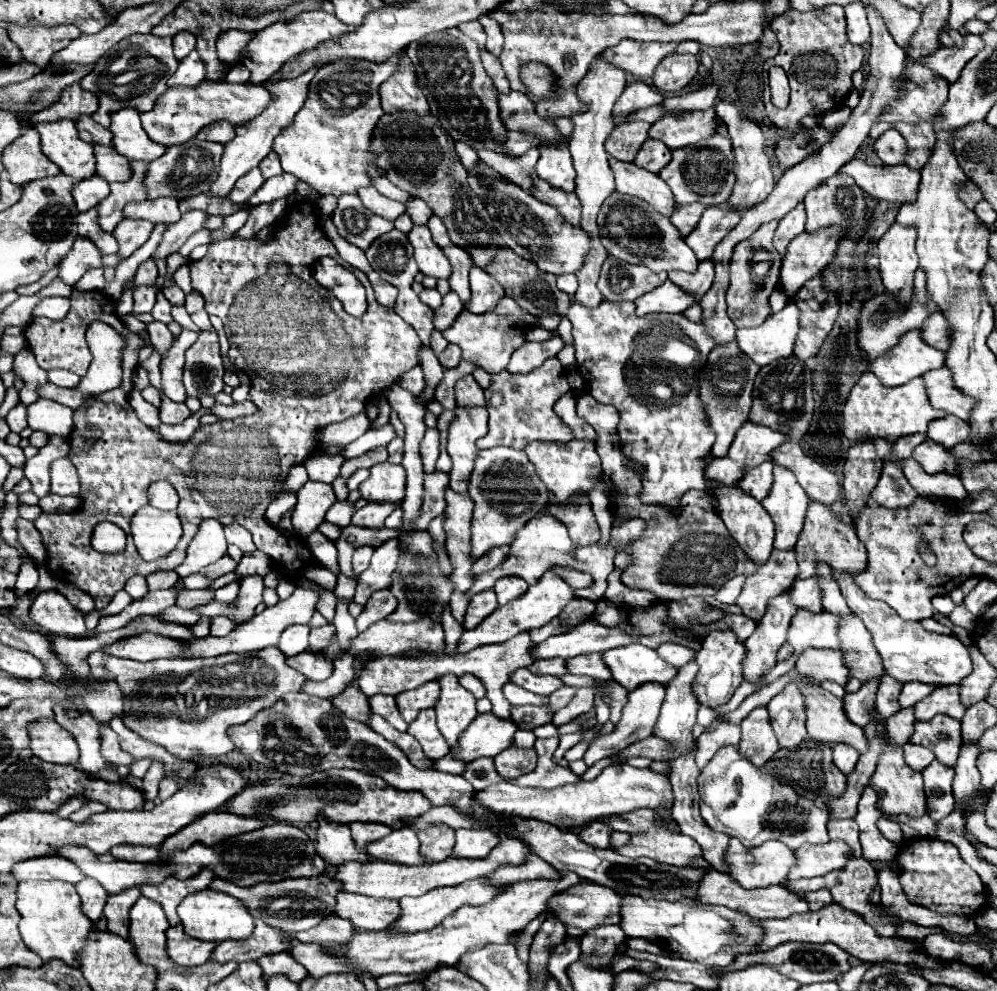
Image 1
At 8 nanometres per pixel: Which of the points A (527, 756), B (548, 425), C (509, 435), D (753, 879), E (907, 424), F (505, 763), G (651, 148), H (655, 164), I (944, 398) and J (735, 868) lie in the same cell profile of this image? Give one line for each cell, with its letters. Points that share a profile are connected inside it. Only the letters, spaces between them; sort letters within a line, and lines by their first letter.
A F
B C
D J
E
G H
I

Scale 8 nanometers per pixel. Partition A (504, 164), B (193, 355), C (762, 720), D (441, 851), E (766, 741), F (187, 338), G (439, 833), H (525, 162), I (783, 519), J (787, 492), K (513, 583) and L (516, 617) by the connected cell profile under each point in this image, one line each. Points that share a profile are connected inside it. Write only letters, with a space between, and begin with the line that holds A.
A H
B
C E
D G
F
I J
K
L

